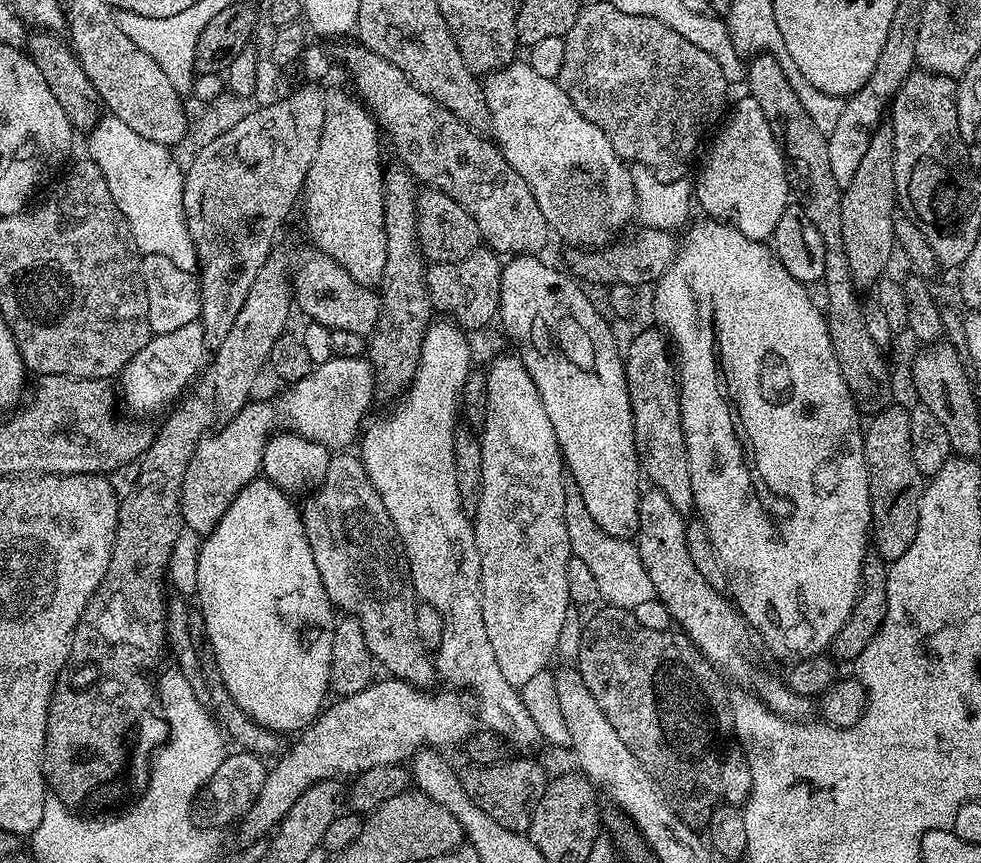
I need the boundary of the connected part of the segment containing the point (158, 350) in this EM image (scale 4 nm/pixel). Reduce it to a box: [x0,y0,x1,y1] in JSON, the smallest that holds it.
[118,320,205,418]

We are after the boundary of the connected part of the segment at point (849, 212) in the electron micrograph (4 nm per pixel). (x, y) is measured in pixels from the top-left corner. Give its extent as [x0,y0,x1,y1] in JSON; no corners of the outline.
[841,126,896,289]

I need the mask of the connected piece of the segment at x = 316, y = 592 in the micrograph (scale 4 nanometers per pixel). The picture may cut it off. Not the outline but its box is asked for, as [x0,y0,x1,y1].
[196,478,334,734]

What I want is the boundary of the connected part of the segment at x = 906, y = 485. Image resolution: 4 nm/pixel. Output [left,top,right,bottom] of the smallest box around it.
[863,402,926,562]

